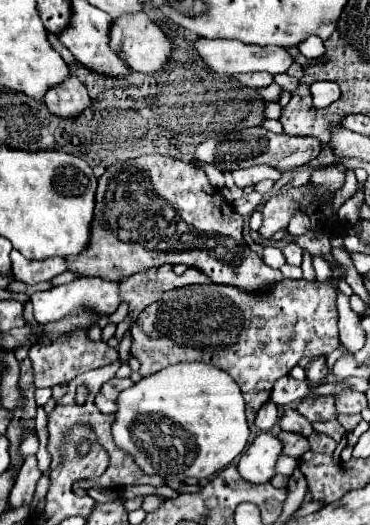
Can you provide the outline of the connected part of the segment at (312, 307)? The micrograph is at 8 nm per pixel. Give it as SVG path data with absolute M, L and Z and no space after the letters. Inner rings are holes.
M329 260L329 266L333 270L333 278L327 282L283 278L281 282L273 284L273 288L265 288L259 292L245 292L237 286L221 284L193 284L165 292L165 298L149 304L131 326L131 354L141 362L139 374L149 376L169 364L185 360L205 362L215 368L221 368L231 374L233 380L239 384L245 398L249 428L255 430L255 414L269 400L275 380L287 376L303 356L327 356L339 346L335 300L339 292L339 282L345 280L345 268L333 260Z

